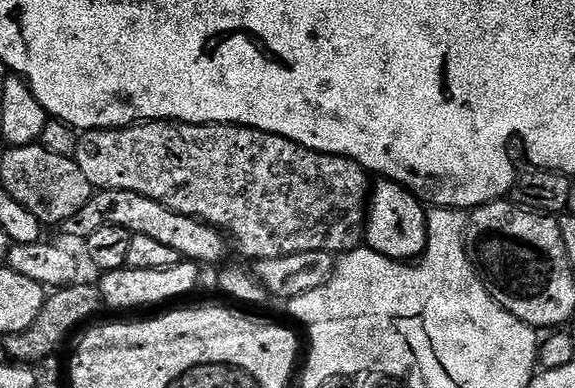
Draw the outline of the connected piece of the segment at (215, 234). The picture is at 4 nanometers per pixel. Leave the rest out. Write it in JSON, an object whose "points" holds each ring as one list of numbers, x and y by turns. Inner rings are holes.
{"points":[[96,191,89,197,87,204,83,204,83,208,79,208,75,216,71,216,71,220,63,223,63,230,66,230,73,238,87,240,104,226,127,228,127,232,133,235,152,236,154,240,175,248,175,252,179,252,182,259,198,264,206,262,207,265,213,266,216,262,223,261,229,254,230,239,216,226,210,222,200,222,198,218,175,212,167,204,159,200,151,200,151,196,143,196,139,192]]}

